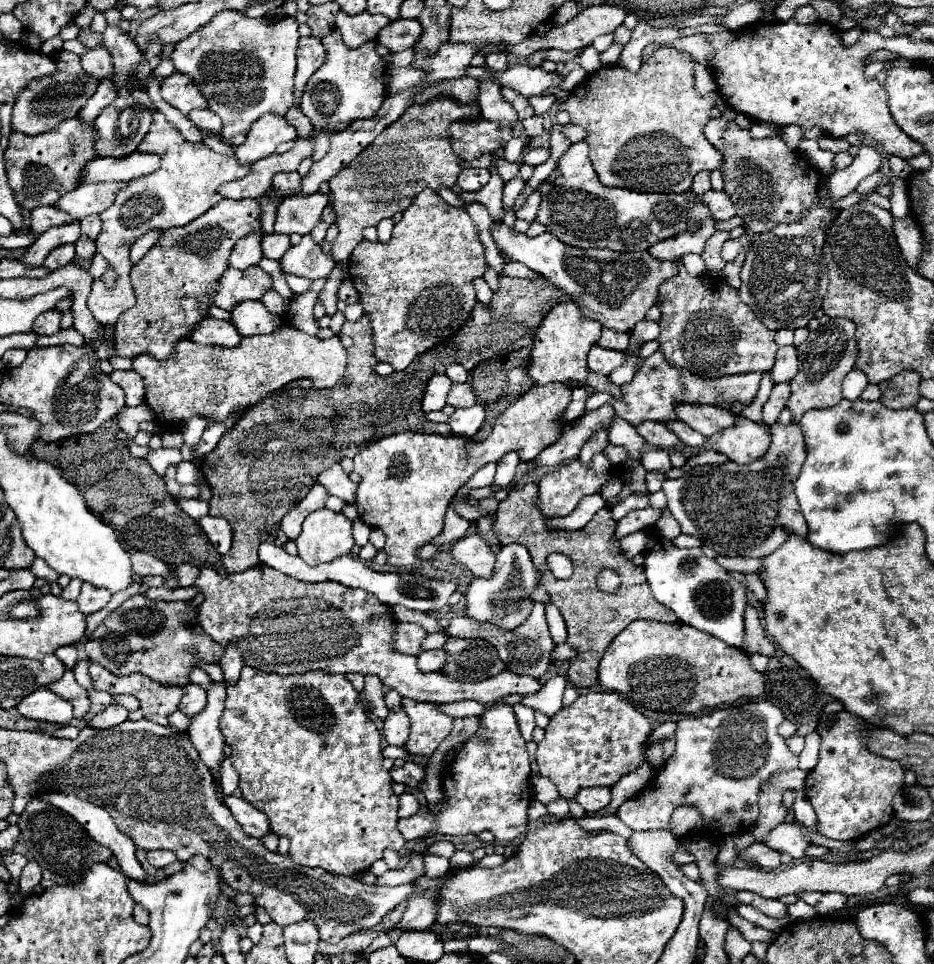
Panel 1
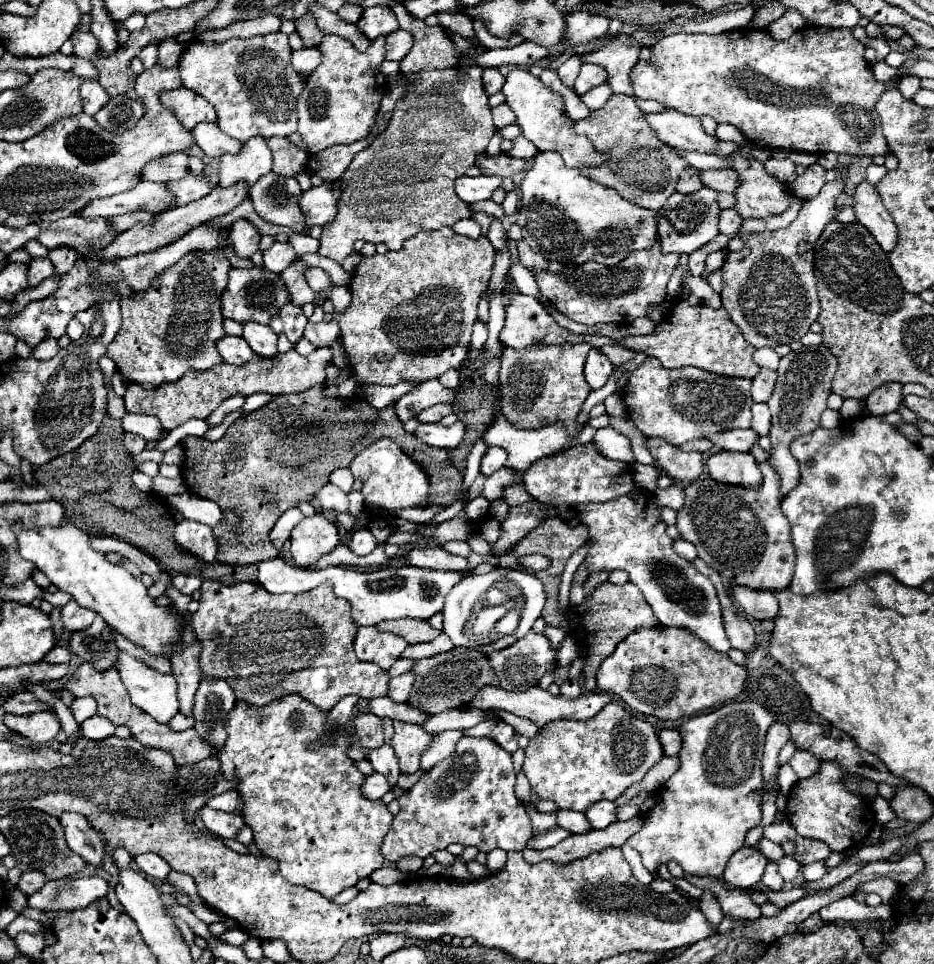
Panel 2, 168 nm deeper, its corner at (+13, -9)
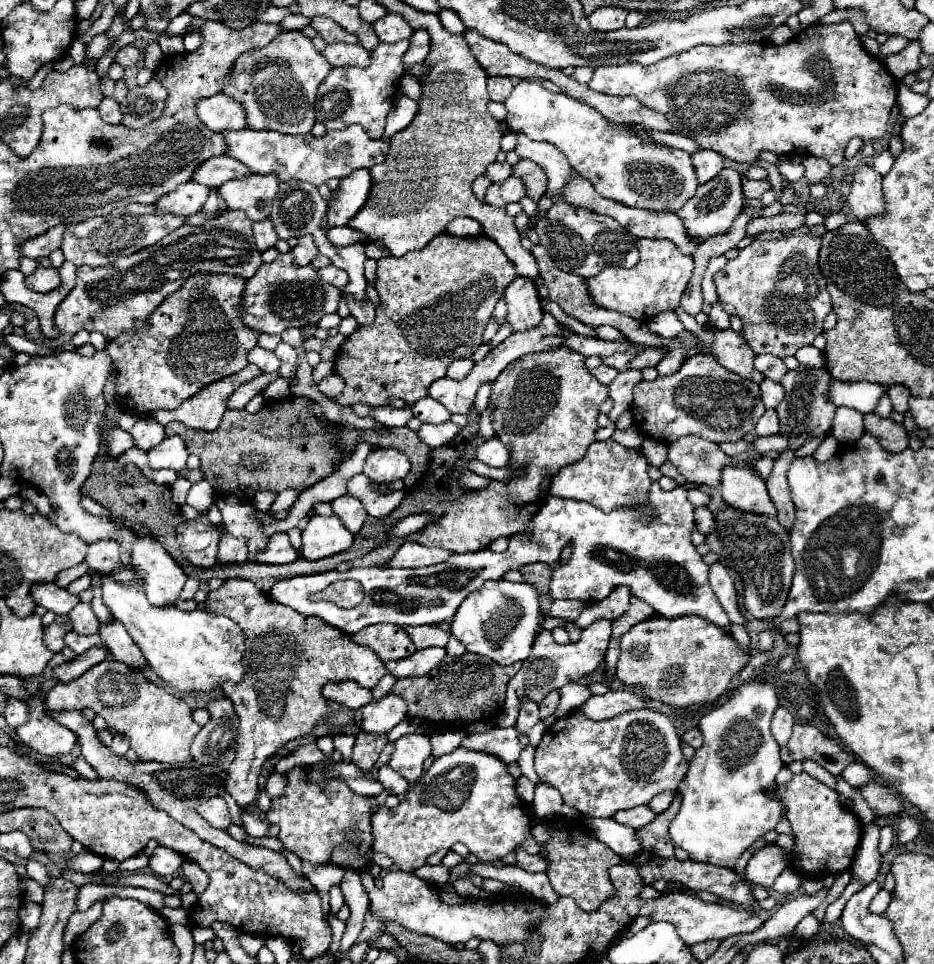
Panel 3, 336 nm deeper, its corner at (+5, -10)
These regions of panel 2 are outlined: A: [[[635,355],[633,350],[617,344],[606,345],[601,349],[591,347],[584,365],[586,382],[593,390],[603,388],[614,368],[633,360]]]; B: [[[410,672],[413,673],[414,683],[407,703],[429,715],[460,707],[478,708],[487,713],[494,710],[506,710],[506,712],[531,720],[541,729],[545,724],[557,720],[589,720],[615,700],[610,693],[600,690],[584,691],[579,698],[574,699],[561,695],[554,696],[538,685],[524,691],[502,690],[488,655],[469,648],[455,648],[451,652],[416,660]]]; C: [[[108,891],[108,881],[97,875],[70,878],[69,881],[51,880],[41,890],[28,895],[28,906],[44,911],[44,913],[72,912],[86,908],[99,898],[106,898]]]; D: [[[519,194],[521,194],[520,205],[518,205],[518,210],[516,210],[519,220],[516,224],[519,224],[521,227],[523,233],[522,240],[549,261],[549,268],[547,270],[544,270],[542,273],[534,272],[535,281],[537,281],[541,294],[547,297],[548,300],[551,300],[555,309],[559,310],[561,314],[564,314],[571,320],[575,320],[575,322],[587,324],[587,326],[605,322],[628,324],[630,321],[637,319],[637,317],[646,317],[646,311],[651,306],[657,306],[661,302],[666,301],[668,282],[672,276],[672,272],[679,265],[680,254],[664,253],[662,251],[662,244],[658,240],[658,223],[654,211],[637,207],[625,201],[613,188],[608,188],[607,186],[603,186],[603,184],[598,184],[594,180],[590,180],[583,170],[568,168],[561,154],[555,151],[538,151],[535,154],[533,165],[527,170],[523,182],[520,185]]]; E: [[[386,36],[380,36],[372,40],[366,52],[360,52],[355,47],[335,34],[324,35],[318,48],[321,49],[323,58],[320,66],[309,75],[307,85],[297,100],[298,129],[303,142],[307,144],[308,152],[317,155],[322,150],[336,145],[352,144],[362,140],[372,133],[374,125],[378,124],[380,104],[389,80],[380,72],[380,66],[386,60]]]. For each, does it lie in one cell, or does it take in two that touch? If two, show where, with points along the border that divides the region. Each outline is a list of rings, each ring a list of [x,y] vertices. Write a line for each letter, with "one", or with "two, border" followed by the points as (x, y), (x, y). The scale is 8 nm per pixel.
A: two, border (600, 349), (607, 358), (616, 366)
B: two, border (499, 687), (491, 685), (483, 687), (468, 704), (469, 706)
C: one
D: two, border (657, 239), (612, 266), (592, 260), (578, 265), (558, 261), (549, 263)
E: one

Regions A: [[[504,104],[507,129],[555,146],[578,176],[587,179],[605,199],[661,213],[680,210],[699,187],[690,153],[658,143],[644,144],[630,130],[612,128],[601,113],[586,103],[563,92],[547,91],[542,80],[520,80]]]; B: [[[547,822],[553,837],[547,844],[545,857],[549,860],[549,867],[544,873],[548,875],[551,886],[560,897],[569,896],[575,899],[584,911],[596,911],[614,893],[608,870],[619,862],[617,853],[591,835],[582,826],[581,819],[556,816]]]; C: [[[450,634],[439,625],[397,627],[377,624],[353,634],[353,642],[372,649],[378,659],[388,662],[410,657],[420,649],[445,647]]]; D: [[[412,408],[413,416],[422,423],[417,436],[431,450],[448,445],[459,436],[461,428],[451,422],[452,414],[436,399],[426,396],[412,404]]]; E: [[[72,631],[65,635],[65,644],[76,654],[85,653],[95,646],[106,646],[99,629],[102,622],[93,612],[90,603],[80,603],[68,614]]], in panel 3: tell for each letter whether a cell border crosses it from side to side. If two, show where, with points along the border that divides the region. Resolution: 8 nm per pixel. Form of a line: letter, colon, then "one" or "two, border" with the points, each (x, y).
A: one
B: one
C: two, border (402, 627), (413, 645), (418, 649)
D: two, border (449, 420), (438, 424), (422, 424)
E: two, border (72, 631), (75, 630), (81, 634), (98, 632)

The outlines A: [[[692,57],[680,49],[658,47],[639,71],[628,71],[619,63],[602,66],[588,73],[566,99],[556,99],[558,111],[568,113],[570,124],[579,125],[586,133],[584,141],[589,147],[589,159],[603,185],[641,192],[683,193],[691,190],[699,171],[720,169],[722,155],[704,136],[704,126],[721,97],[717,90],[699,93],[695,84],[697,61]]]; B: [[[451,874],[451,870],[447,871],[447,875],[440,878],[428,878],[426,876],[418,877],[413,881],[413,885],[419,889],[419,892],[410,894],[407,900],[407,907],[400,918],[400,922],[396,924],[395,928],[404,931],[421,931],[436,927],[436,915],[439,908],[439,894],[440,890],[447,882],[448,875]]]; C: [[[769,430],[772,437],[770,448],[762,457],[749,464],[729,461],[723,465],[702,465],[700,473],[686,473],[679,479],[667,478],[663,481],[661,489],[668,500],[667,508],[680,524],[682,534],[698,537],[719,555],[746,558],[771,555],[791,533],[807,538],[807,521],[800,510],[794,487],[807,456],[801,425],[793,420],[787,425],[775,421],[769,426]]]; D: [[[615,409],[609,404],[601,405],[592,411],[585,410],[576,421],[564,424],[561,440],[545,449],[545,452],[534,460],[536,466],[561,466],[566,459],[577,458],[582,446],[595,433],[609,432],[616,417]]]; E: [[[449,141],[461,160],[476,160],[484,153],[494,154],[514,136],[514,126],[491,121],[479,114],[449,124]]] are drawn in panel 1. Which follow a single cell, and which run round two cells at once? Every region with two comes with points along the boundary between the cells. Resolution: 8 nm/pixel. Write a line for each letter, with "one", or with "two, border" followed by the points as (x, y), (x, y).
A: one
B: one
C: one
D: one
E: one

